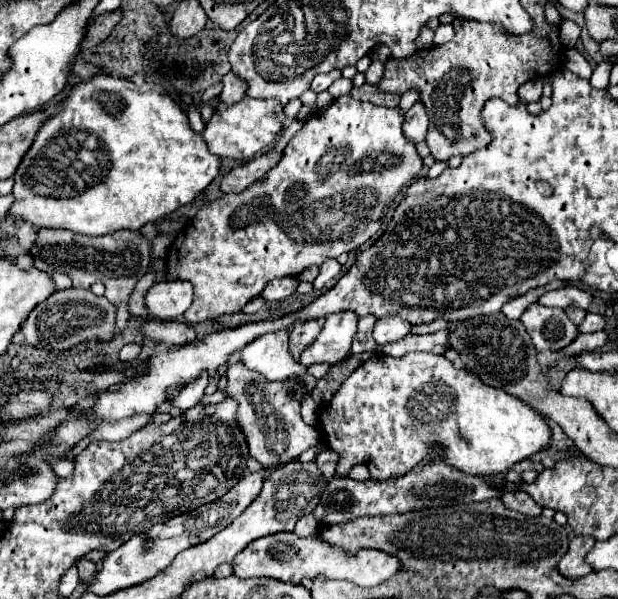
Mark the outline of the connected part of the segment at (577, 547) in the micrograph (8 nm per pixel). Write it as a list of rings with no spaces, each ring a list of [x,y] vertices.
[[[577,535],[571,541],[569,551],[559,561],[559,567],[557,567],[559,573],[569,577],[569,579],[579,579],[579,577],[591,573],[593,569],[585,563],[585,555],[593,545],[595,545],[595,541],[591,539],[591,535]]]

